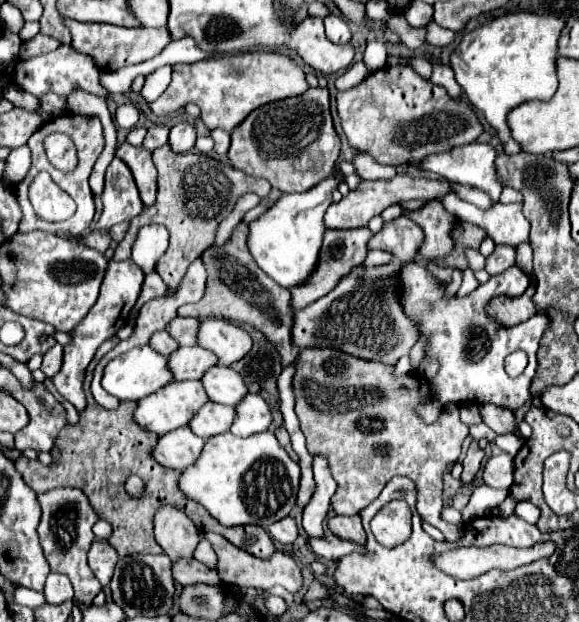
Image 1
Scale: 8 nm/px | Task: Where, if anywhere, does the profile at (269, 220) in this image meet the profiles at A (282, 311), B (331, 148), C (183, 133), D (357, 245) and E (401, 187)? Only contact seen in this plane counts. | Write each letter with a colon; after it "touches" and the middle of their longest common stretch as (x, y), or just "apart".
A: touches (258, 265)
B: touches (310, 188)
C: apart
D: touches (315, 262)
E: touches (323, 217)

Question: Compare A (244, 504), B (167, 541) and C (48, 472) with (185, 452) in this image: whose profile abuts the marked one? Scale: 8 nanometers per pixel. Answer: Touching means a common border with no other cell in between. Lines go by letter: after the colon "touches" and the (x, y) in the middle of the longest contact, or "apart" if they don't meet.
A: touches (195, 459)
B: apart
C: touches (156, 461)

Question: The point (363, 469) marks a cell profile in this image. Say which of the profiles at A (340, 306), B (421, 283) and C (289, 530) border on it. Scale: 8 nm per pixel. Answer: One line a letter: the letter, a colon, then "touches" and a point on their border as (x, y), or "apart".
A: touches (349, 354)
B: touches (429, 389)
C: apart

